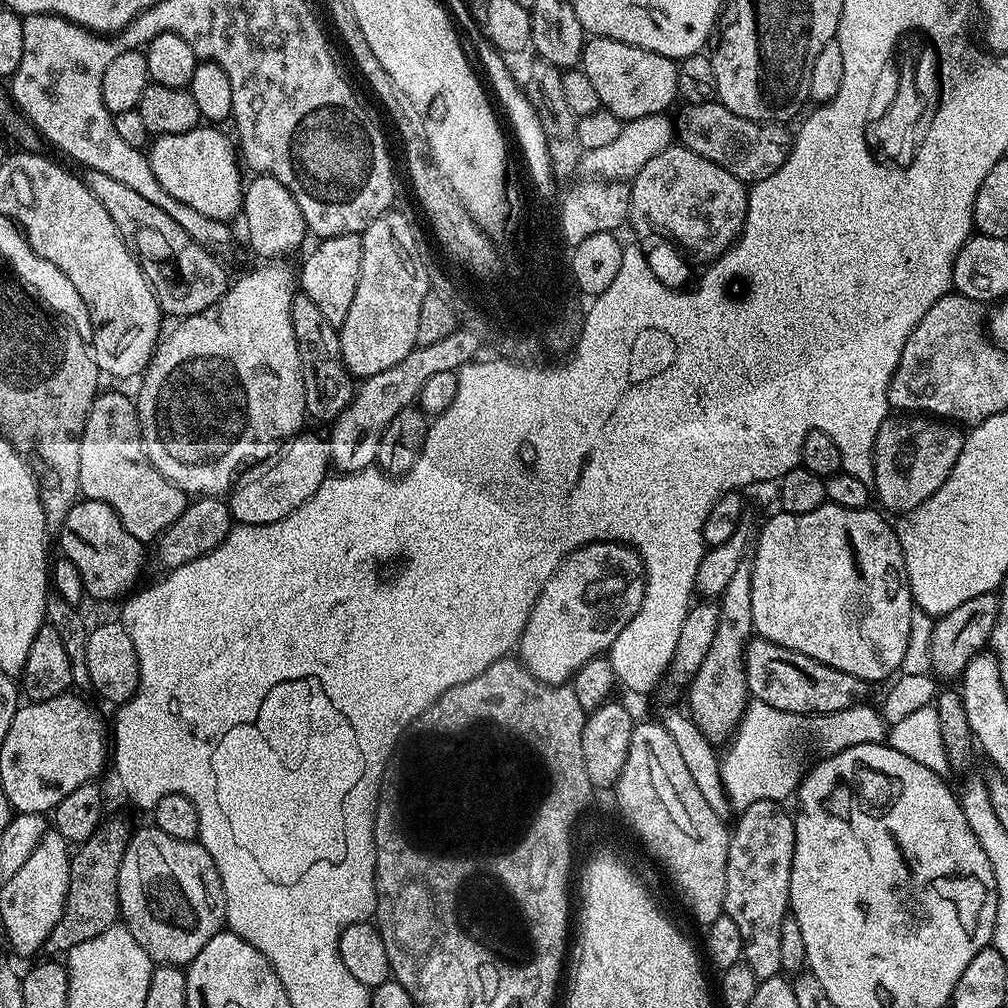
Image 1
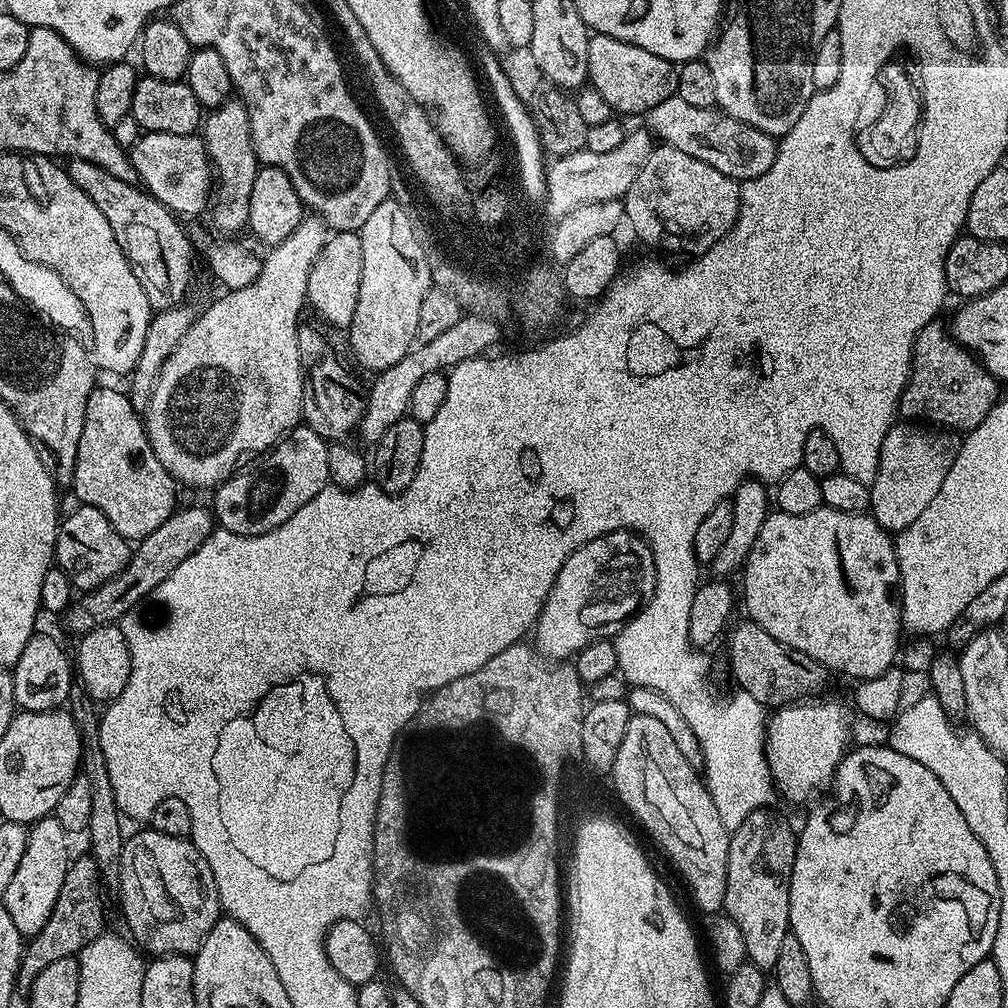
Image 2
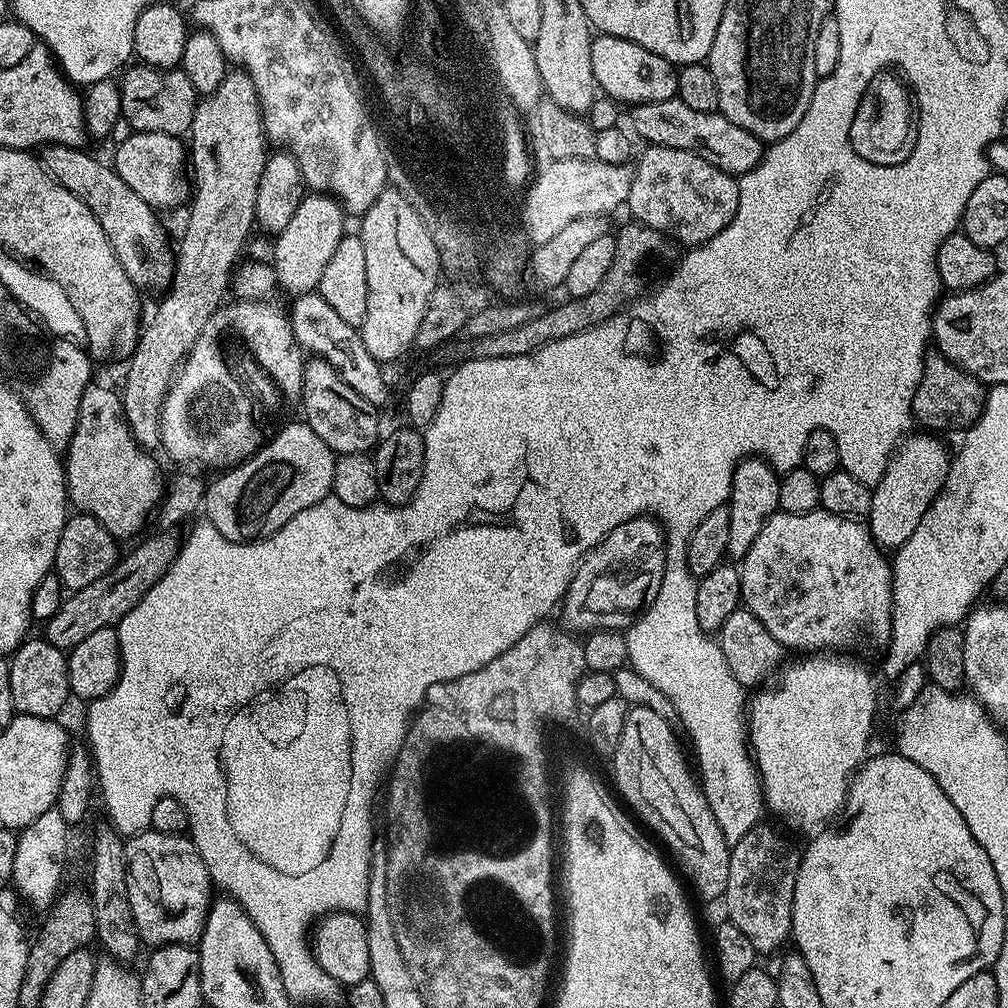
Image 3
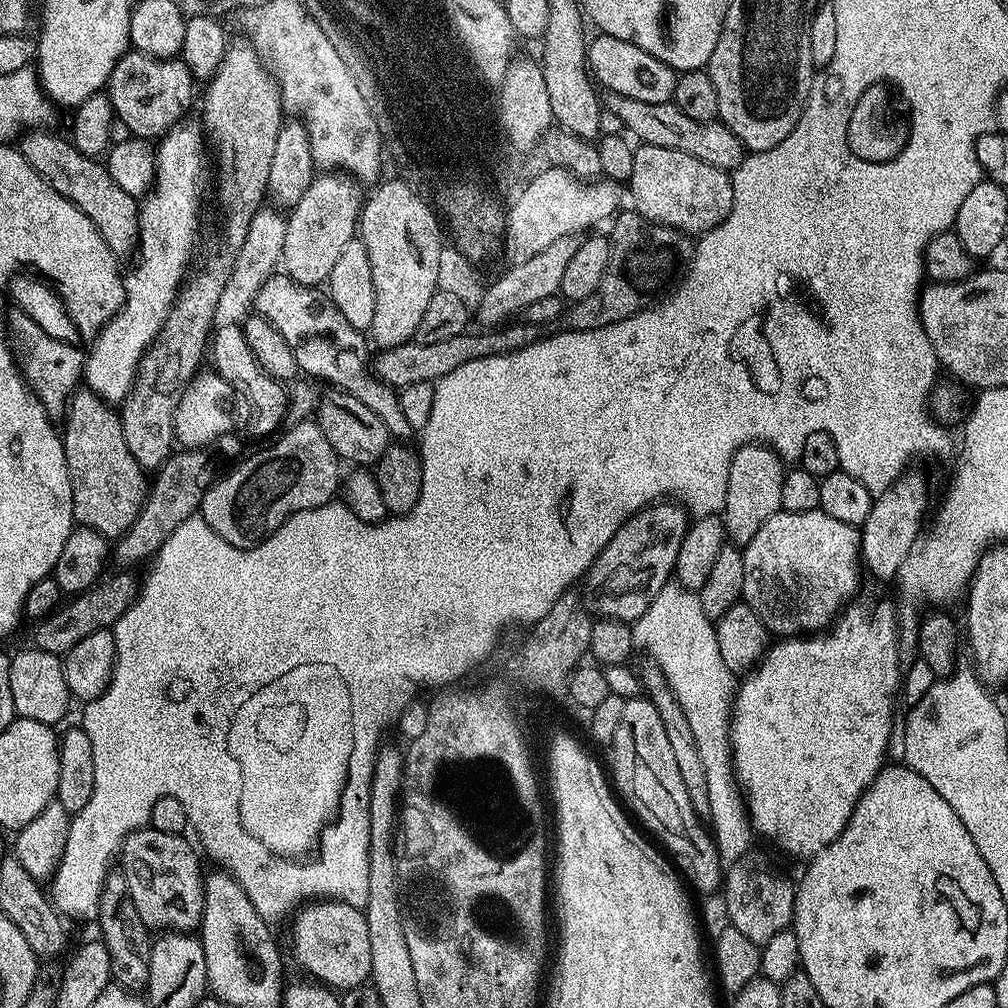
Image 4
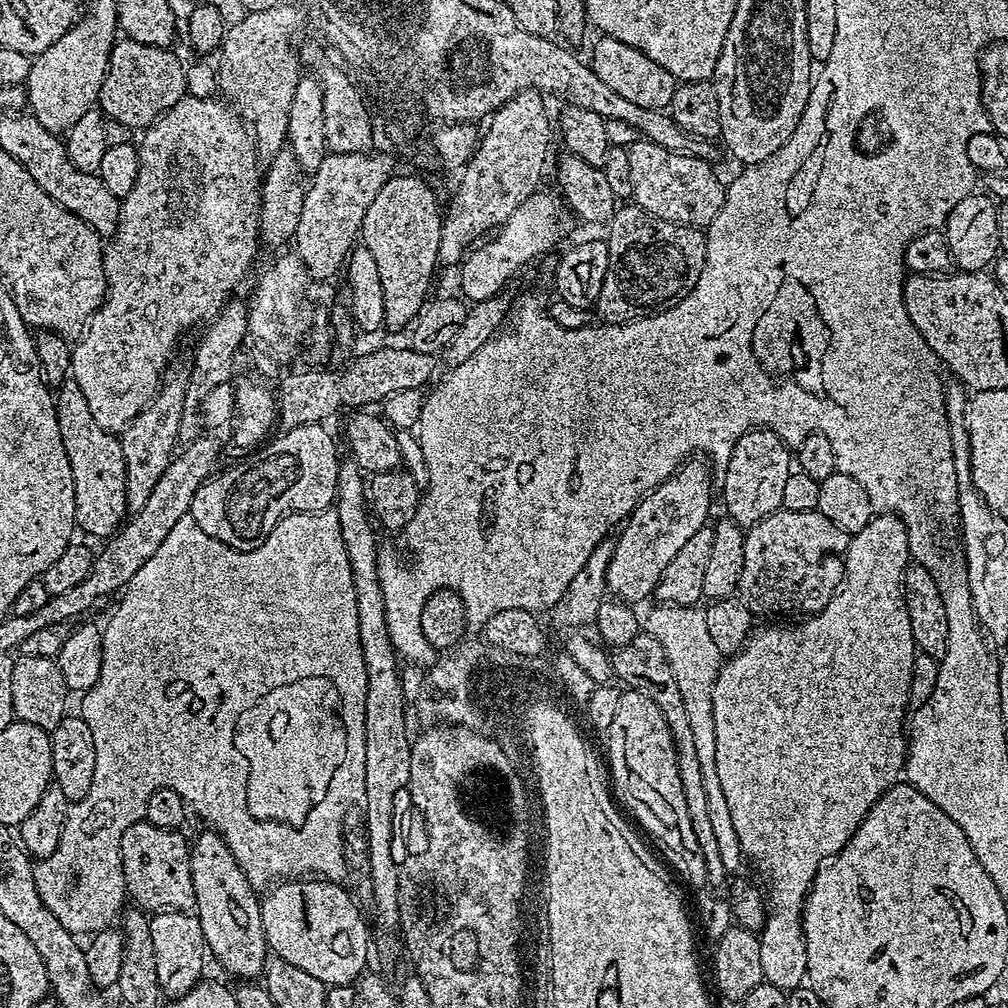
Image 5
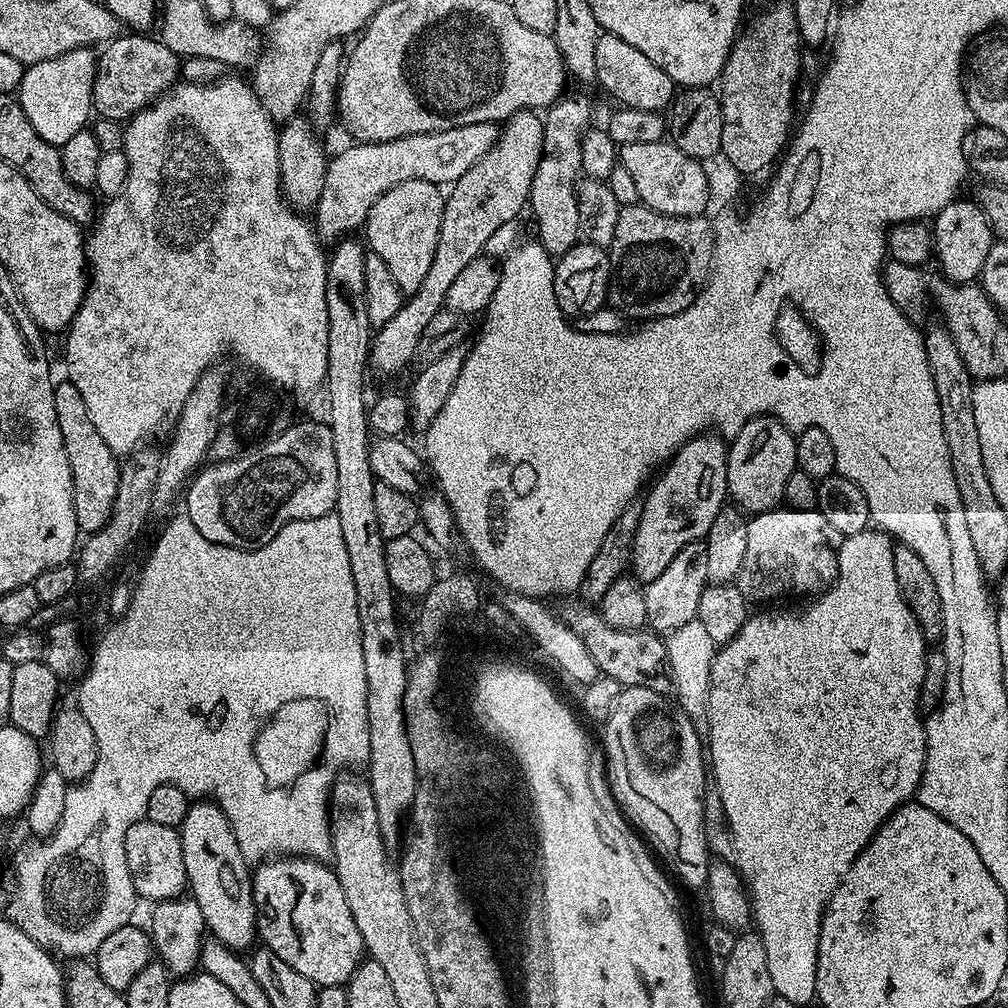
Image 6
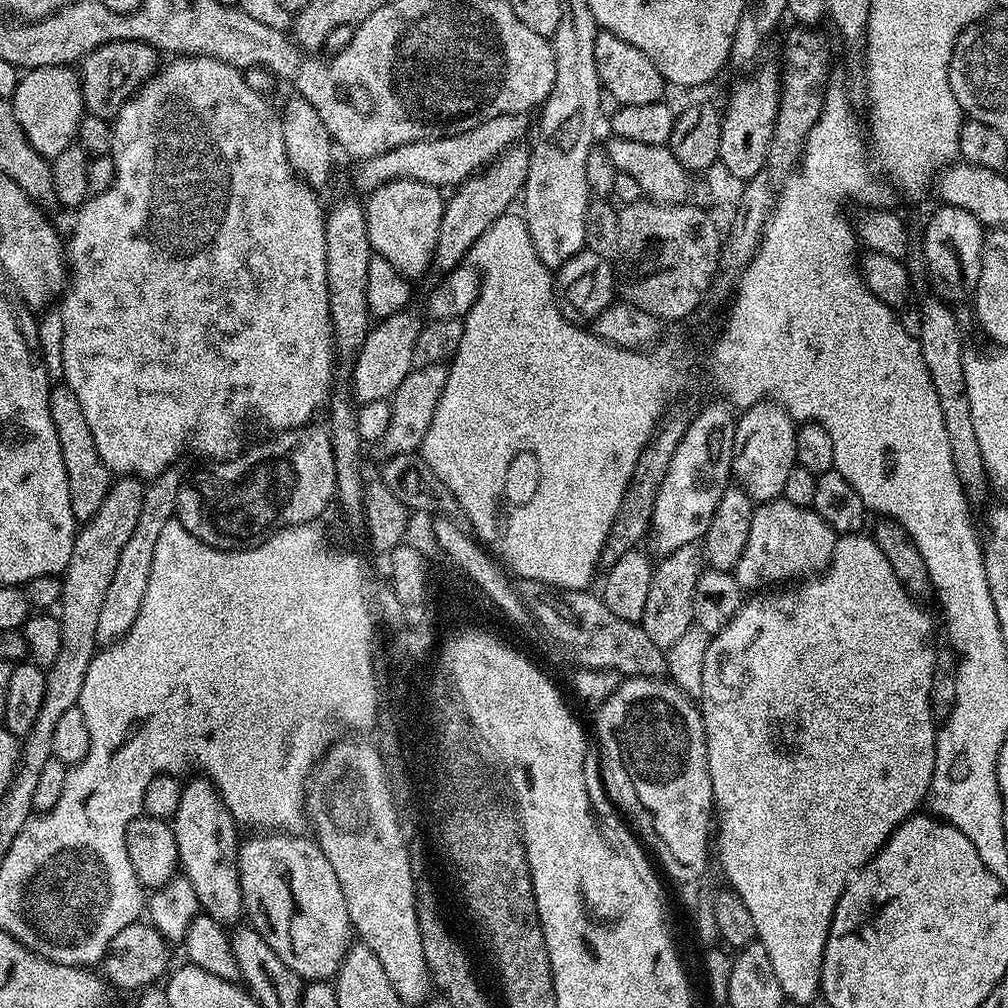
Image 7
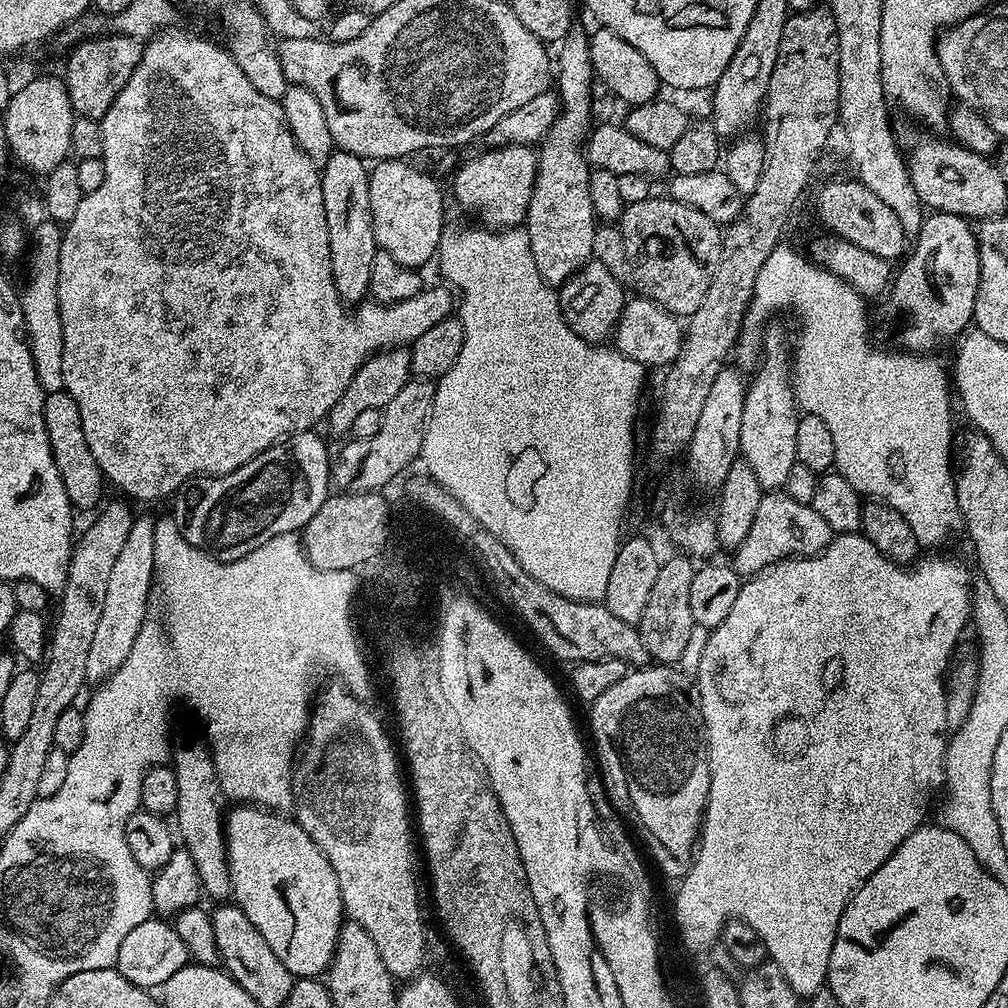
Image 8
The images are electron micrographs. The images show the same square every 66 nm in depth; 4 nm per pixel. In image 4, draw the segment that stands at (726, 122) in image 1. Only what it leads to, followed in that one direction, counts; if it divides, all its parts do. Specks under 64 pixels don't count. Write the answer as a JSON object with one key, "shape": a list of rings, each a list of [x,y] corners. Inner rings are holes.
{"shape":[[[605,91],[602,104],[607,112],[614,114],[622,122],[624,130],[631,133],[640,144],[682,150],[682,154],[694,154],[694,158],[725,170],[734,169],[744,161],[744,143],[729,128],[719,122],[703,124],[694,118],[686,118],[686,114],[682,114],[682,110],[674,102],[638,102],[635,98],[626,98],[626,94]]]}

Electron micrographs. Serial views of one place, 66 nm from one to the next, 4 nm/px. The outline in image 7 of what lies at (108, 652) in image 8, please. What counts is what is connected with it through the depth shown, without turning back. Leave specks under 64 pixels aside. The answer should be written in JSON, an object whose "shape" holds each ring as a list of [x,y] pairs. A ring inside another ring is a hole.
{"shape":[[[178,466],[167,468],[160,476],[151,481],[144,491],[141,517],[118,558],[117,569],[114,570],[114,579],[106,590],[105,601],[102,602],[102,611],[98,616],[98,630],[96,640],[100,644],[116,643],[130,631],[134,620],[142,606],[145,597],[146,585],[150,578],[150,569],[154,562],[155,545],[158,543],[159,533],[167,522],[175,519],[177,498],[184,481]]]}

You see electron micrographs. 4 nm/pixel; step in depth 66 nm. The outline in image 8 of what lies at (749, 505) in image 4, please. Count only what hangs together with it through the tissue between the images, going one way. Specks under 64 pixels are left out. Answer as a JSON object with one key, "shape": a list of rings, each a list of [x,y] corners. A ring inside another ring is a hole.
{"shape":[[[768,332],[764,336],[764,357],[761,368],[747,381],[742,406],[742,434],[740,456],[754,472],[761,489],[783,489],[790,466],[794,466],[794,433],[798,430],[798,405],[792,395],[790,379],[790,340],[780,332]]]}

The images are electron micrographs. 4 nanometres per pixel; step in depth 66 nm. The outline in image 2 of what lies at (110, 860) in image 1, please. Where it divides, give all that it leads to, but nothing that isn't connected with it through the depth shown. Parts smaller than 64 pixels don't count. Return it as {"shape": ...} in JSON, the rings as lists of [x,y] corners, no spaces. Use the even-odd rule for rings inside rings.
{"shape":[[[85,854],[78,859],[76,857],[69,863],[66,878],[63,879],[62,890],[59,891],[58,902],[55,903],[54,910],[51,911],[50,918],[45,926],[34,937],[31,937],[25,945],[24,955],[20,959],[20,973],[17,976],[17,987],[21,991],[28,991],[32,987],[33,980],[56,959],[76,956],[81,949],[100,936],[105,929],[104,925],[104,900],[102,898],[104,886],[100,877],[96,859]]]}

